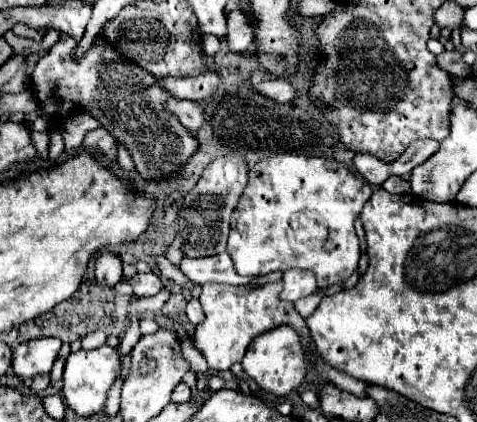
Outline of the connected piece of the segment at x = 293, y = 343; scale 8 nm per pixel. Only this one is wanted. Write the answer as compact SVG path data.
M281 325L255 337L255 341L251 341L251 345L247 347L247 353L241 363L245 373L265 393L289 395L291 391L297 391L309 371L309 351L303 347L303 341L295 333L295 329L291 329L291 325Z

